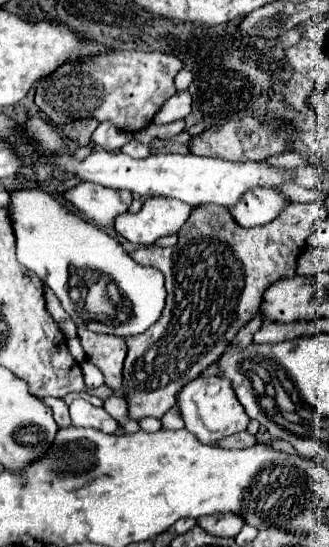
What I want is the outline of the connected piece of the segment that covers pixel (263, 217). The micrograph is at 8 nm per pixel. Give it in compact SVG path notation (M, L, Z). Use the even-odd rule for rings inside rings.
M252 190L252 194L244 194L244 198L230 208L230 212L240 226L252 228L276 220L288 204L290 200L280 192Z

